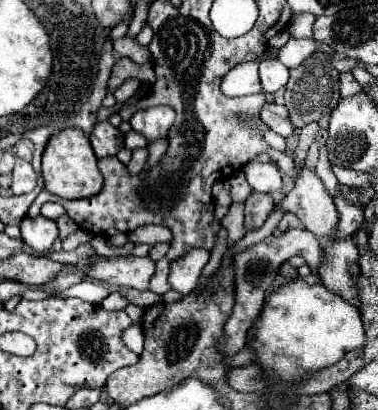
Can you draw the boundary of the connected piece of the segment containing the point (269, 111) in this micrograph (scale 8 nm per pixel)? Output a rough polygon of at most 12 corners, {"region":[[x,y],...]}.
{"region":[[277,103],[261,107],[261,121],[289,137],[293,127],[287,109]]}

